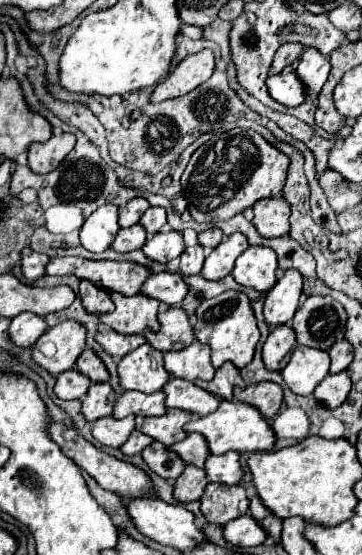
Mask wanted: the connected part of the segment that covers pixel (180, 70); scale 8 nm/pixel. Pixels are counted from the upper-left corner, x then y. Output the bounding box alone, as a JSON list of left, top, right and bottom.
[151,49,215,103]

